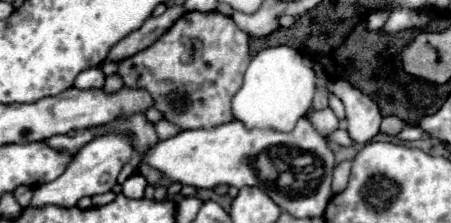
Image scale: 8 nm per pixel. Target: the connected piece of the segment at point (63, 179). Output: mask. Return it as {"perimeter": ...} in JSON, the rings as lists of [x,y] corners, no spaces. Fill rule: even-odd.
{"perimeter":[[[96,136],[92,142],[88,142],[68,164],[66,172],[38,188],[34,188],[34,196],[30,206],[76,206],[76,202],[82,196],[94,196],[94,194],[104,194],[110,192],[118,180],[118,174],[122,166],[128,162],[128,156],[132,156],[132,144],[130,136]]]}

